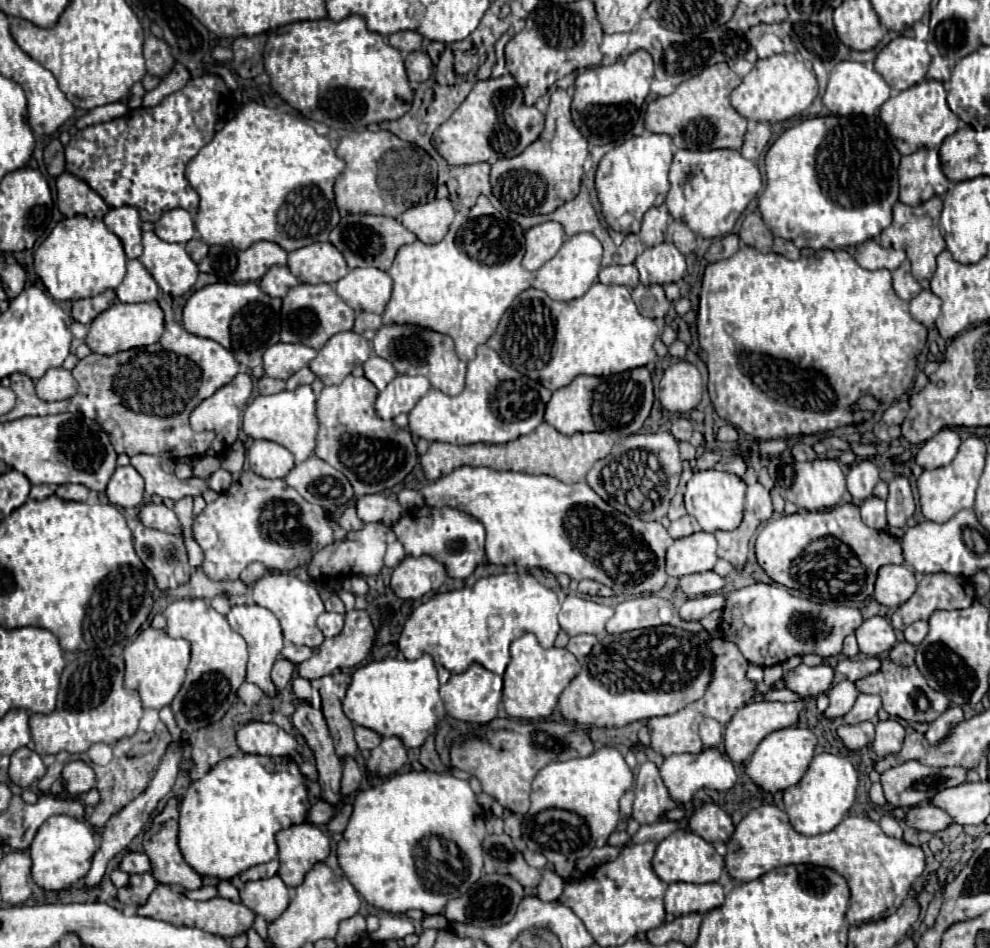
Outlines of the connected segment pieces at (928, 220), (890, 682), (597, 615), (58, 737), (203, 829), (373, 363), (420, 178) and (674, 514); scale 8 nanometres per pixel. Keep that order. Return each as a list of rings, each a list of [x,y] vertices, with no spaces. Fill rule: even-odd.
[[[933,196],[931,200],[919,204],[919,206],[907,206],[903,202],[897,202],[893,206],[893,246],[901,248],[907,252],[907,258],[911,262],[911,272],[913,276],[921,282],[925,278],[931,278],[937,262],[935,258],[945,250],[945,238],[939,232],[939,216],[941,216],[941,200]]]
[[[883,660],[881,668],[875,674],[859,678],[855,682],[855,686],[859,692],[865,692],[865,694],[879,694],[883,698],[883,708],[889,712],[889,716],[903,718],[907,722],[931,722],[949,708],[947,696],[929,688],[929,684],[925,682],[925,678],[921,676],[921,672],[917,670],[915,664],[901,668],[899,664],[895,664],[891,660]],[[885,668],[893,668],[897,672],[885,672]]]
[[[567,594],[564,600],[560,601],[558,622],[561,628],[569,636],[605,634],[605,624],[613,616],[614,607],[603,604],[603,599],[605,600],[605,597],[600,597],[599,601],[588,595]]]
[[[77,652],[61,674],[57,708],[47,716],[31,714],[29,718],[35,752],[41,756],[63,750],[81,754],[95,742],[115,744],[125,736],[133,736],[143,716],[143,704],[137,692],[123,686],[123,672],[123,658],[103,656],[99,652]]]
[[[289,756],[223,758],[203,778],[195,780],[181,800],[179,848],[185,862],[201,876],[229,880],[251,866],[277,858],[275,834],[305,822],[311,808],[307,794],[305,776]]]
[[[371,356],[371,358],[363,364],[363,368],[365,368],[365,376],[367,376],[379,390],[383,390],[383,388],[397,376],[393,364],[389,364],[387,360],[383,360],[383,358],[379,358],[379,356]]]
[[[359,130],[341,138],[337,156],[345,160],[345,170],[335,182],[335,202],[341,216],[383,214],[399,218],[407,208],[425,202],[429,186],[435,184],[435,160],[387,130]]]
[[[677,494],[673,500],[671,500],[671,506],[669,506],[669,520],[677,520],[681,516],[685,516],[685,506],[683,506],[683,494]]]

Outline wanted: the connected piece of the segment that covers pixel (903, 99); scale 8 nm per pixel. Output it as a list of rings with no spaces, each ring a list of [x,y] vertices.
[[[923,80],[889,98],[881,106],[879,118],[889,128],[893,136],[891,140],[901,155],[910,155],[919,148],[939,148],[941,142],[947,136],[955,134],[959,128],[959,118],[949,110],[945,100],[945,88],[937,80]]]

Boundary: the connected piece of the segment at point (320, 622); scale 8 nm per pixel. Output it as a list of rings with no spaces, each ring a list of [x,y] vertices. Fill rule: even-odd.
[[[323,612],[317,618],[317,626],[321,628],[321,632],[325,634],[325,638],[337,636],[343,630],[343,614],[337,612]]]

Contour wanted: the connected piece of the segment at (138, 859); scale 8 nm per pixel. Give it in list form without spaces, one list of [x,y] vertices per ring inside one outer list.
[[[131,852],[123,858],[121,862],[121,870],[125,870],[127,874],[145,874],[151,870],[151,862],[145,854],[141,852]]]

